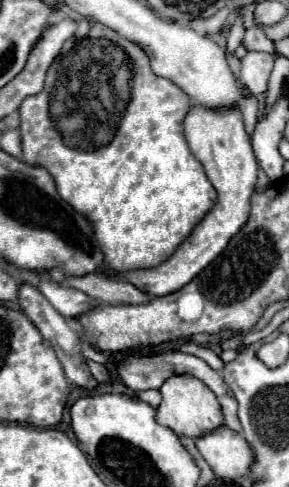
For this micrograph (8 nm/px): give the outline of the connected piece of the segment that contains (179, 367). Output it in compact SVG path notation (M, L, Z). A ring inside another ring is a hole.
M166 351L166 353L160 353L160 355L130 355L126 357L120 365L118 365L118 377L120 381L132 389L132 391L142 391L142 389L160 389L160 385L176 375L176 373L190 373L194 377L198 377L200 381L204 381L212 393L216 395L216 399L220 401L220 407L222 407L222 415L224 415L224 425L236 433L240 433L240 421L236 421L236 399L232 397L232 391L224 385L224 379L220 377L218 371L214 371L212 367L208 367L200 357L194 357L194 355L188 355L188 353L180 353L180 351Z

